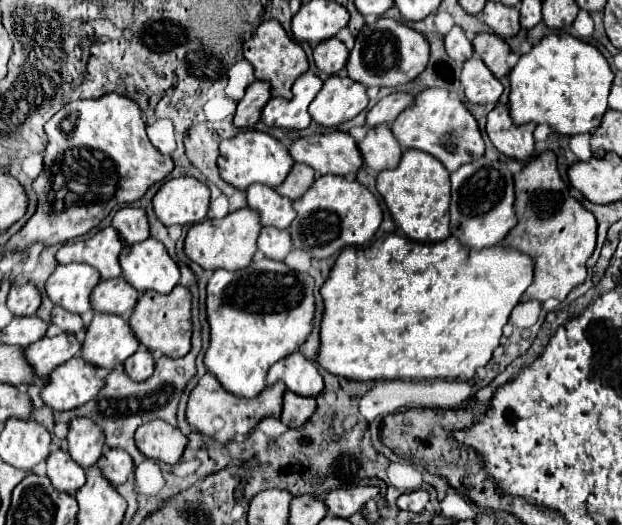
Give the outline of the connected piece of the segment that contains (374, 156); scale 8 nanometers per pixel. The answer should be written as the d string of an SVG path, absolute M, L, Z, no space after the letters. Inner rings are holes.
M375 126L367 132L365 140L359 142L359 150L363 154L365 166L373 168L375 172L395 168L401 160L401 146L393 138L389 126Z

